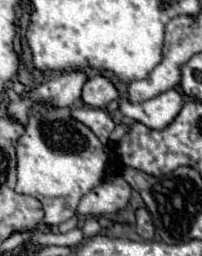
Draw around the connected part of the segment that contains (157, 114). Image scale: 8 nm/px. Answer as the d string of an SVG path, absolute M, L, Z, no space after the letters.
M176 90L162 92L160 96L140 104L132 104L128 100L120 104L120 112L124 116L134 118L136 122L142 122L152 130L164 130L164 126L168 126L178 116L180 108L182 108L182 96Z

